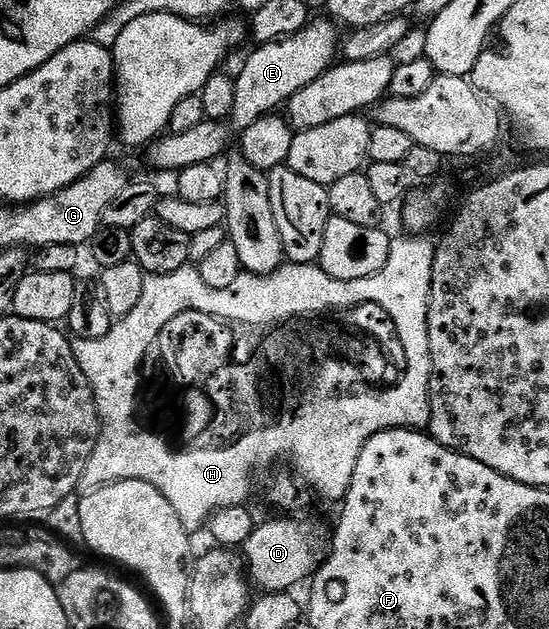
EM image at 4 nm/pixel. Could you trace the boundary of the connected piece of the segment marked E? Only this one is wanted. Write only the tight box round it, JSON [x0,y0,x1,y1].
[228,21,340,132]

